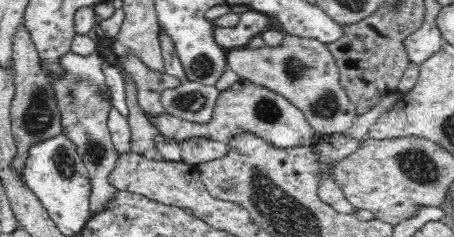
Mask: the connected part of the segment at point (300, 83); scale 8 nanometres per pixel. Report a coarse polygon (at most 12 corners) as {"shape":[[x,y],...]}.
{"shape":[[325,43],[228,49],[228,71],[289,99],[315,132],[356,110]]}

